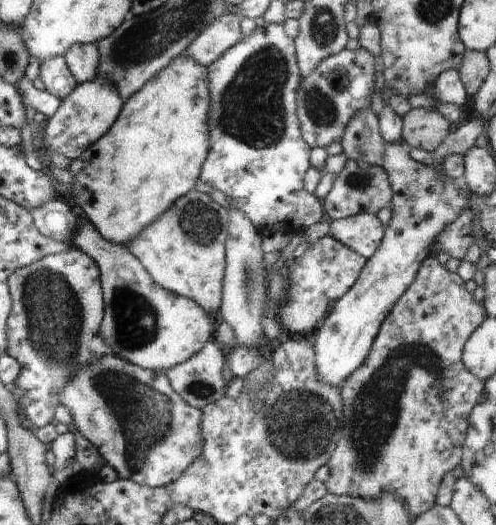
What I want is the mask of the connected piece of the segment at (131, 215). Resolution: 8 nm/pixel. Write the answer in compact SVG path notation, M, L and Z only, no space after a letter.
M179 55L175 57L165 69L159 72L159 75L151 77L137 93L133 93L131 97L124 102L119 113L119 117L115 120L115 123L111 126L111 129L100 137L95 143L87 146L87 149L72 160L69 167L70 173L73 175L73 184L70 189L69 201L75 207L77 211L85 212L90 223L96 228L96 230L107 241L115 244L127 244L127 241L131 241L131 238L135 235L139 235L141 229L145 229L147 225L151 225L153 221L157 221L159 217L163 215L179 199L183 197L185 193L189 193L191 189L194 189L197 179L207 154L210 152L210 139L209 139L209 127L207 127L207 119L209 119L209 109L211 109L211 95L209 93L209 77L207 67L199 65L197 61L193 61L191 57L187 55Z

